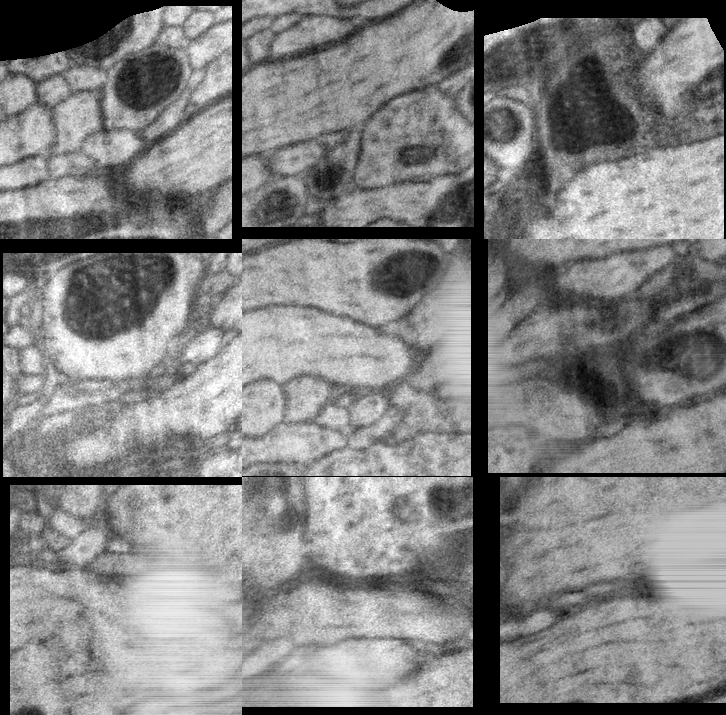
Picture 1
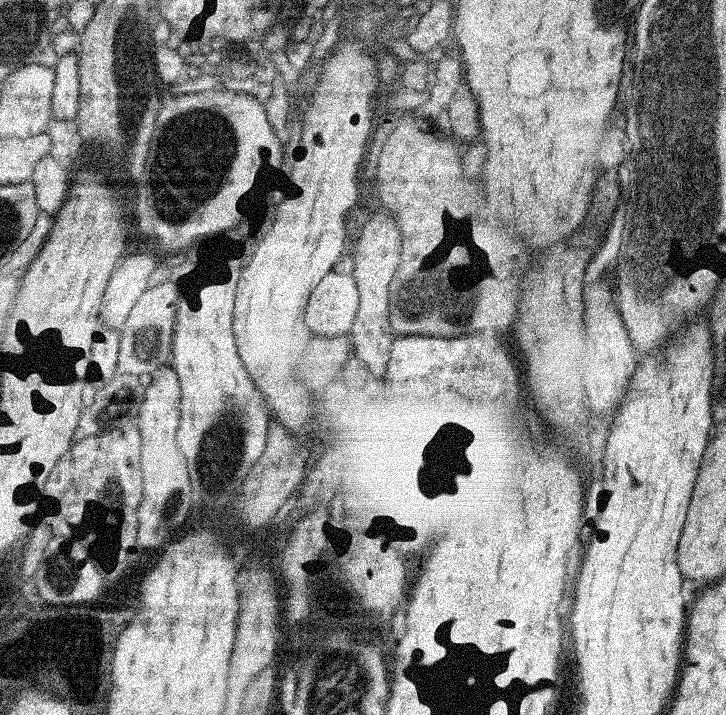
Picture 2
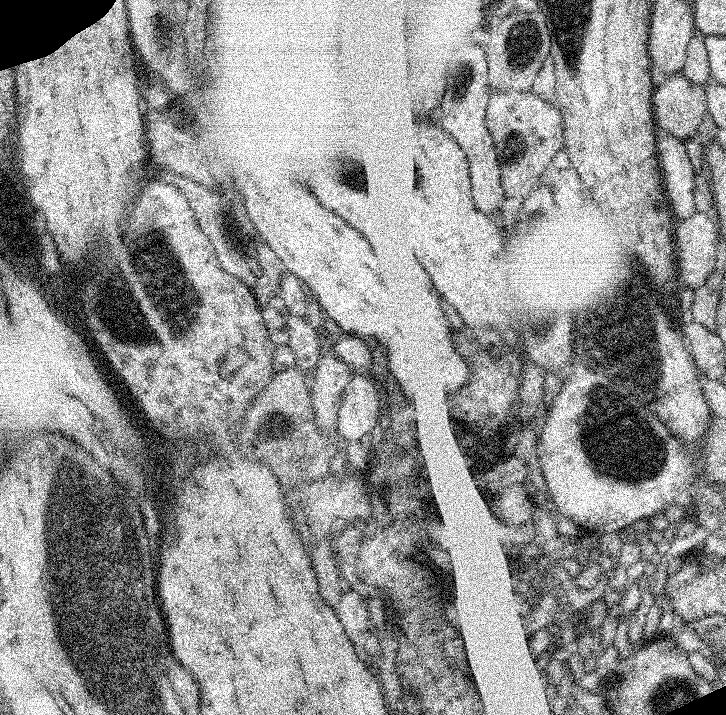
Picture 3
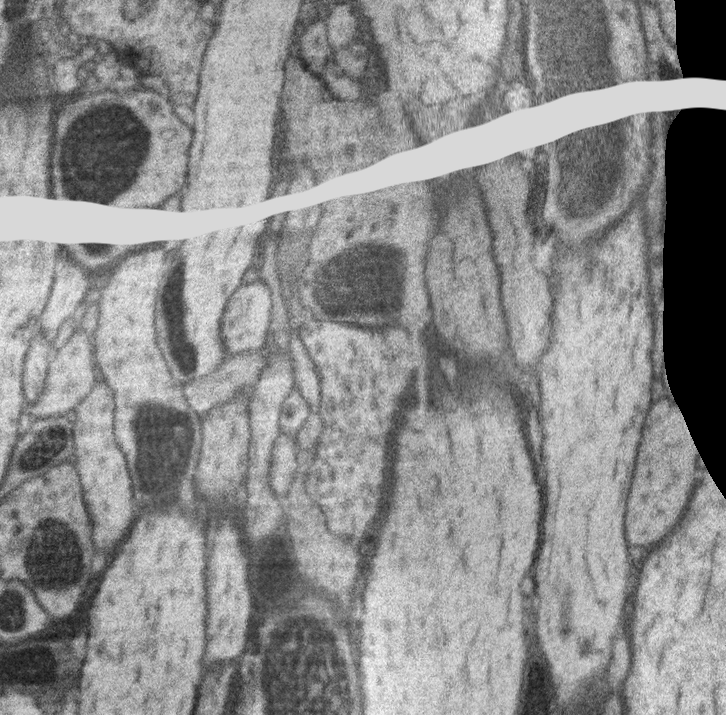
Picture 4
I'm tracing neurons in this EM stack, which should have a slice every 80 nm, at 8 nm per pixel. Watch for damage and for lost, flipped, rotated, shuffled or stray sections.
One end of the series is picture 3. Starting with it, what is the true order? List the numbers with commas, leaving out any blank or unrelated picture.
3, 1, 2, 4

